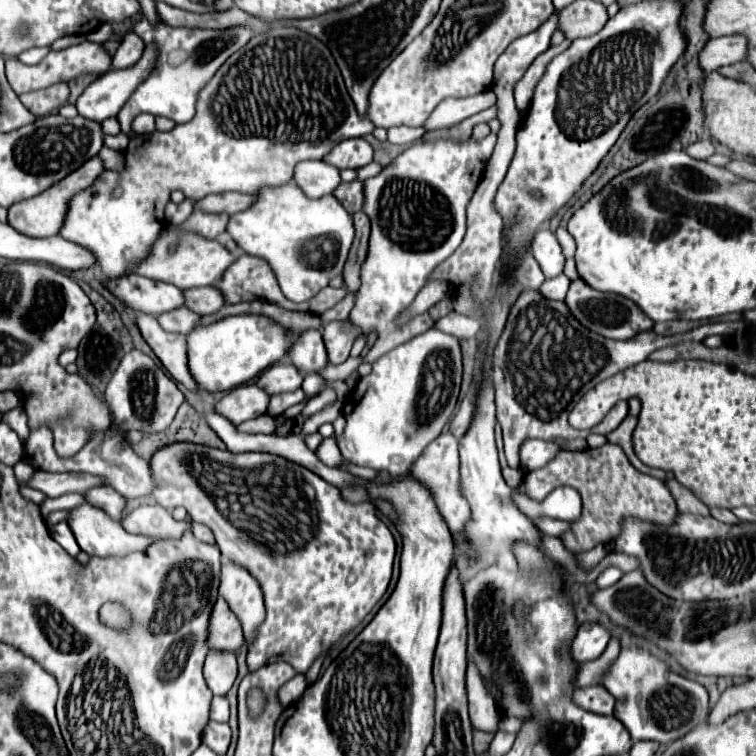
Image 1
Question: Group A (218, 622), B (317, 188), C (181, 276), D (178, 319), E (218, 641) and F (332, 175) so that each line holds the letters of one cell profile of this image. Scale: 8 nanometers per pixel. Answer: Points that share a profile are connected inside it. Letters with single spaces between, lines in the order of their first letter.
A E
B F
C
D

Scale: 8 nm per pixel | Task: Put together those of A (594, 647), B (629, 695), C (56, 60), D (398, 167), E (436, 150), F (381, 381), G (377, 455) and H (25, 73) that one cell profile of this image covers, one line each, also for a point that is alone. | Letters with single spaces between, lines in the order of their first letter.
A
B
C H
D E
F G

